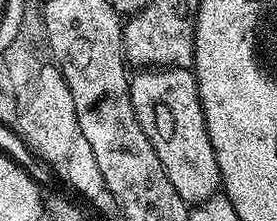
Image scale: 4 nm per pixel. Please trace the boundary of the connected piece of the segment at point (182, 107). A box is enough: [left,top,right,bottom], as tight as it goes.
[130,67,221,205]

